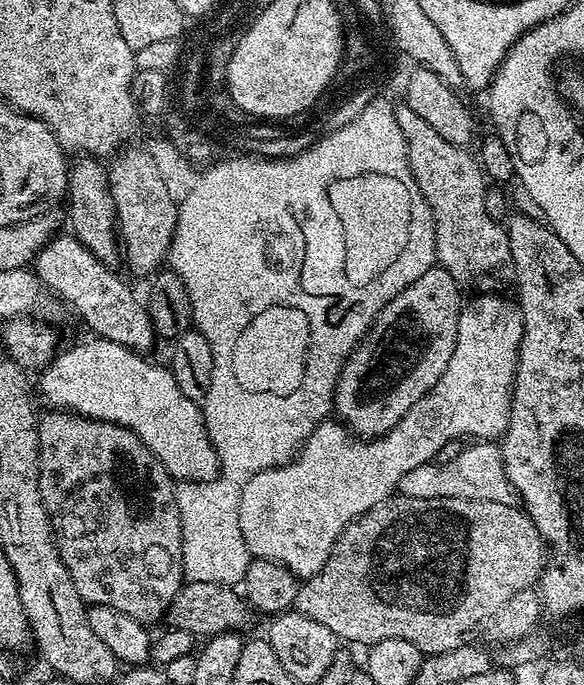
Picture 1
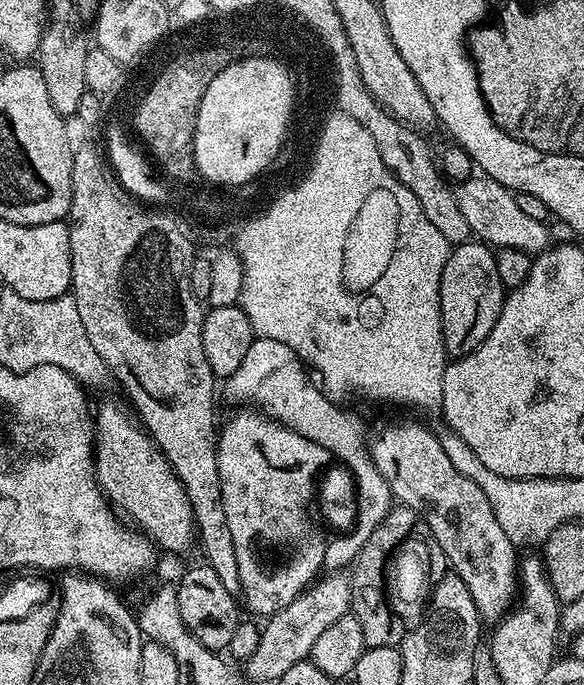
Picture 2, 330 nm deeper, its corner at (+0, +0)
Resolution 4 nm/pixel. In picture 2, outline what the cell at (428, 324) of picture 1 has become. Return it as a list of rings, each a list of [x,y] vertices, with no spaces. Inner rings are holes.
[[[483,242],[457,244],[449,251],[448,261],[442,270],[440,283],[440,325],[444,351],[456,358],[473,352],[494,330],[498,314],[504,305],[506,289],[498,278],[496,252]]]

